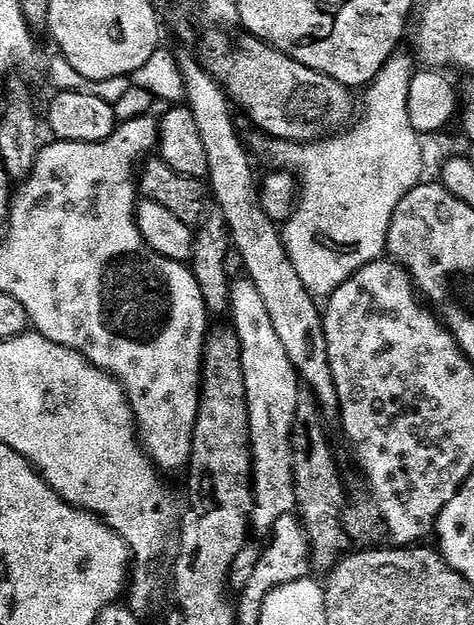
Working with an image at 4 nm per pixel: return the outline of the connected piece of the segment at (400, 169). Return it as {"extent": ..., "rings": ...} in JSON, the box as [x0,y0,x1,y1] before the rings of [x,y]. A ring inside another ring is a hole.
{"extent":[260,57,424,289],"rings":[[[393,57],[385,63],[384,68],[376,74],[375,79],[368,84],[364,95],[364,112],[359,112],[358,118],[343,133],[333,134],[331,137],[325,137],[316,140],[314,143],[287,143],[281,139],[261,138],[260,151],[273,164],[273,168],[281,171],[289,171],[298,180],[298,198],[295,204],[295,210],[289,216],[287,222],[282,227],[282,238],[284,247],[288,251],[290,261],[294,265],[294,269],[298,273],[298,277],[302,281],[302,285],[309,289],[317,289],[316,287],[328,287],[327,289],[335,289],[343,285],[352,275],[357,275],[367,263],[377,262],[385,254],[386,244],[388,242],[388,225],[392,220],[394,209],[402,201],[402,197],[406,197],[406,193],[410,193],[410,189],[421,182],[424,171],[424,151],[420,148],[421,136],[410,125],[410,117],[408,116],[408,89],[410,81],[414,74],[414,68],[404,61],[399,63],[399,58]]]}

